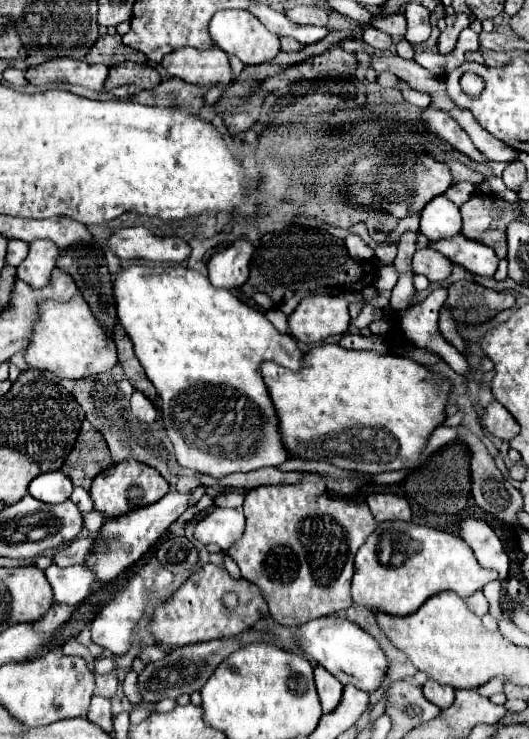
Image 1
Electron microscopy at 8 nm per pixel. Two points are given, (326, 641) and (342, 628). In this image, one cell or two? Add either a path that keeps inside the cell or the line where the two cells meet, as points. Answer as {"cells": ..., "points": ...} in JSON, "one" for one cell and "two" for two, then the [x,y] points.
{"cells":"one","points":[[336,639]]}

